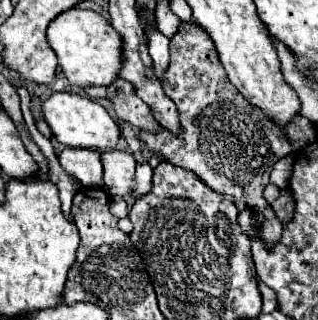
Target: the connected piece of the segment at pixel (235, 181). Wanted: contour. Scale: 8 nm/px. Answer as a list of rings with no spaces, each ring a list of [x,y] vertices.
[[[182,23],[178,27],[178,33],[170,39],[170,67],[164,73],[162,85],[164,85],[164,93],[178,107],[182,135],[172,135],[166,129],[160,129],[158,133],[140,131],[140,139],[146,143],[146,147],[150,151],[162,155],[162,159],[196,173],[216,193],[242,201],[244,205],[248,205],[254,211],[264,211],[268,207],[268,203],[266,203],[262,191],[268,185],[272,167],[276,161],[290,155],[294,149],[292,149],[290,141],[284,137],[284,133],[258,107],[250,105],[238,93],[238,89],[228,81],[226,71],[222,69],[222,63],[214,49],[214,43],[202,27],[192,25],[192,23]]]

